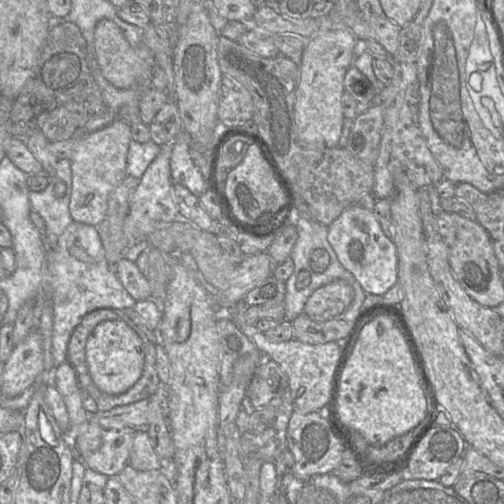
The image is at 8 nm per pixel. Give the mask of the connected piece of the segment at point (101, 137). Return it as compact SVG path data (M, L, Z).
M119 119L78 140L70 157L72 183L69 212L72 221L96 226L105 219L110 194L127 176L127 154L131 141L130 126Z

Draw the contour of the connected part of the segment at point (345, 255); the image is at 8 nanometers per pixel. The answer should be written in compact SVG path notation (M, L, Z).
M358 204L347 208L328 226L327 240L338 260L353 274L366 294L384 294L398 282L398 252L372 211Z

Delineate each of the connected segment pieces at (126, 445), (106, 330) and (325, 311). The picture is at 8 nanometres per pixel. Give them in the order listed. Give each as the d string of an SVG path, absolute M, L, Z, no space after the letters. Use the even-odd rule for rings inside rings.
M87 421L63 429L63 437L87 468L111 477L117 476L128 465L136 431L132 428L101 427L95 422Z
M121 320L99 323L86 343L86 362L94 384L104 393L121 394L141 377L145 362L144 344L138 333Z
M344 280L317 288L308 298L303 313L316 322L342 317L354 298L354 289Z

